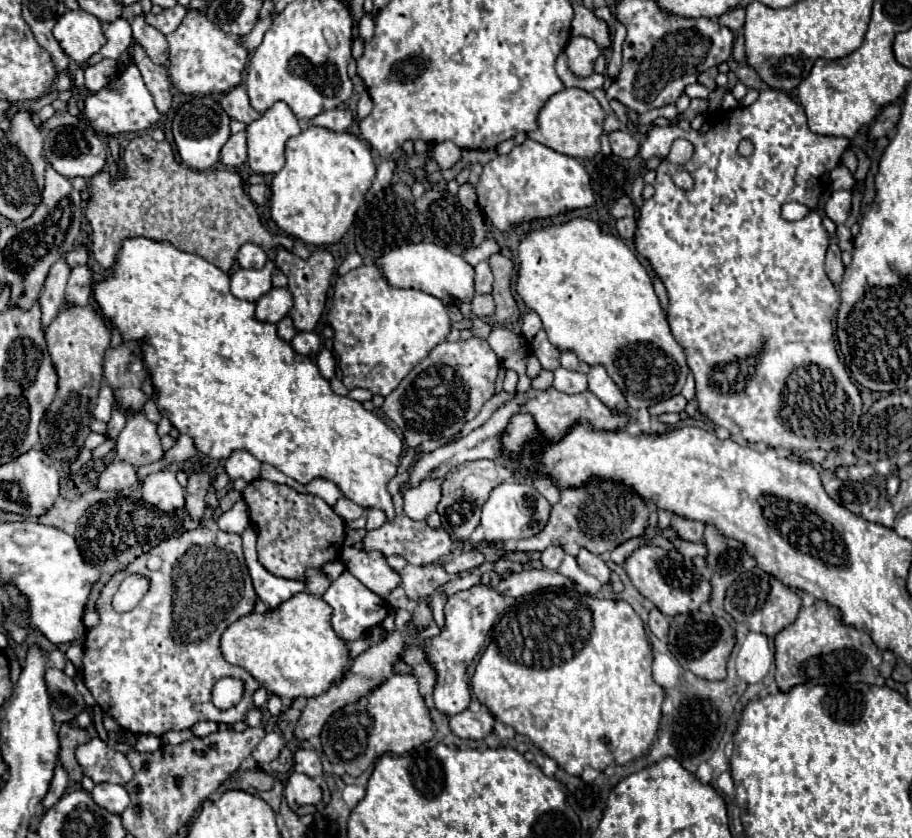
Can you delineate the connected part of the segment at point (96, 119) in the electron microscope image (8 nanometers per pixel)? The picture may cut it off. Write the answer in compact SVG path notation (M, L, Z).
M130 64L124 72L120 72L118 78L110 86L106 86L104 90L86 98L84 116L88 118L88 122L92 124L92 128L96 132L106 132L110 136L120 134L120 132L148 130L160 118L160 114L154 106L154 100L152 100L148 88L144 86L144 80L142 80L142 76L134 64Z

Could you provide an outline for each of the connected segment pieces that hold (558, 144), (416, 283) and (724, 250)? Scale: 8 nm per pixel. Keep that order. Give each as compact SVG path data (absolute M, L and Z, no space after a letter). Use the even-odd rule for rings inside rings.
M564 88L552 98L538 114L538 130L530 132L528 138L572 158L592 158L600 152L600 136L604 134L606 112L598 100L582 88Z
M432 242L406 244L398 250L390 250L380 258L380 268L384 270L388 282L394 288L414 288L426 294L440 298L442 302L460 300L470 302L474 298L474 266L470 266L462 256L452 254L446 248L440 248Z
M770 88L762 90L750 106L714 112L698 132L684 132L678 126L652 128L640 156L660 158L656 192L642 206L634 242L666 286L670 300L668 322L674 338L686 350L688 366L696 380L700 414L730 434L744 436L750 444L832 450L844 446L856 432L862 416L862 396L840 360L840 348L834 340L832 318L838 312L840 296L824 272L830 234L822 226L816 206L808 206L808 192L820 194L822 186L831 185L830 173L840 166L850 142L816 134L812 134L812 140L818 142L808 144L808 140L810 128L802 106L786 92ZM676 138L690 140L696 150L692 160L678 168L668 162L668 152ZM744 138L754 144L754 154L748 158L738 154L738 144ZM676 170L690 172L694 178L690 190L674 186L670 174ZM786 200L800 200L810 208L810 214L800 222L786 222L780 216Z

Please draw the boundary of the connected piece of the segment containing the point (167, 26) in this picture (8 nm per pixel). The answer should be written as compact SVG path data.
M176 4L170 10L162 10L158 16L156 14L148 14L144 18L148 24L161 24L161 32L164 35L168 35L180 26L180 22L182 22L185 15L186 8L180 6L180 4Z

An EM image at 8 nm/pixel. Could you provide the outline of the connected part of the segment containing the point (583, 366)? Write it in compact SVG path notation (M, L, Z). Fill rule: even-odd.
M572 350L562 352L560 364L562 364L564 368L568 368L568 370L576 370L576 372L584 372L584 374L590 370L590 366L588 366L586 362L582 362L582 360L576 356L576 352L572 352Z

